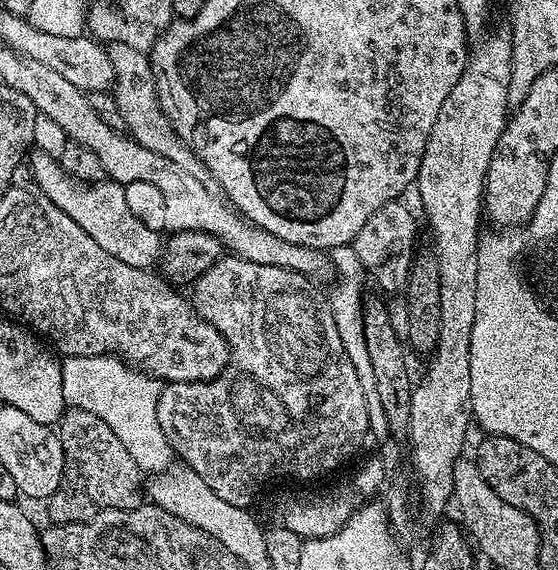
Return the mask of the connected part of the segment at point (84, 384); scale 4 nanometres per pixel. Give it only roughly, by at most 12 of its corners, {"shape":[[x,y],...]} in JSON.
{"shape":[[115,357],[62,360],[63,398],[141,463],[167,442],[147,387]]}

